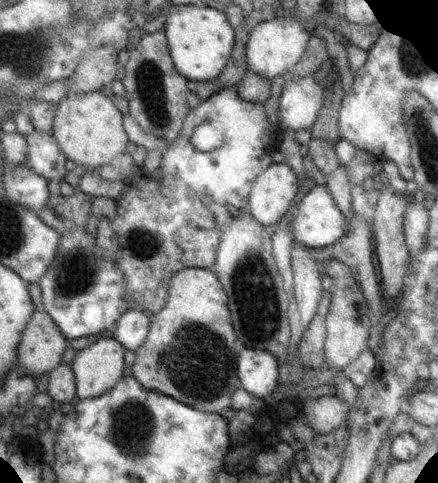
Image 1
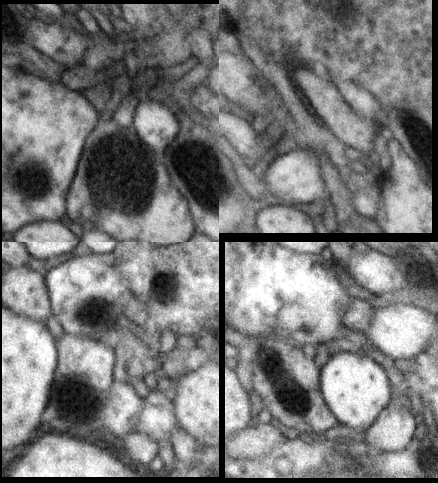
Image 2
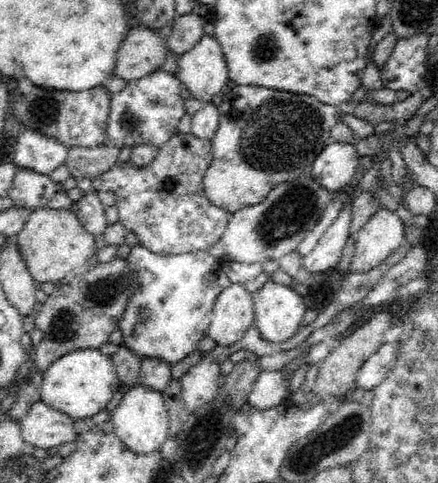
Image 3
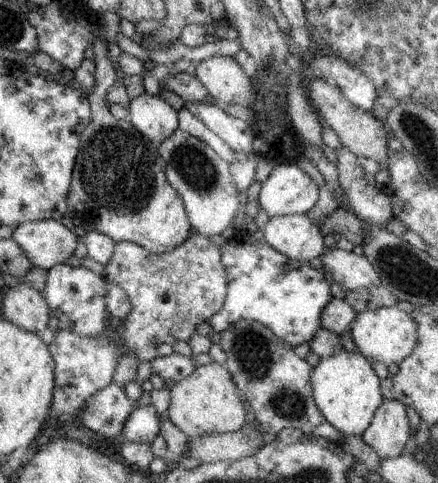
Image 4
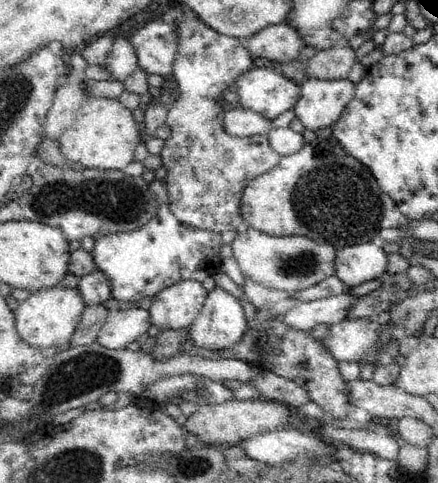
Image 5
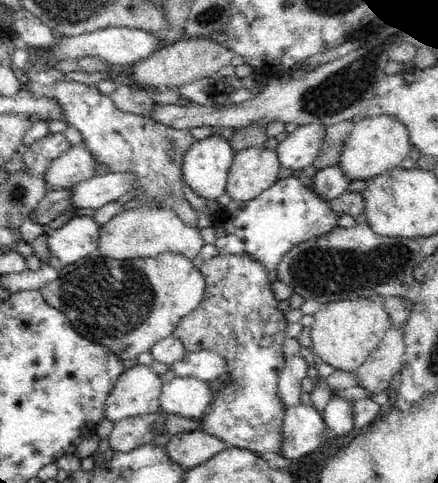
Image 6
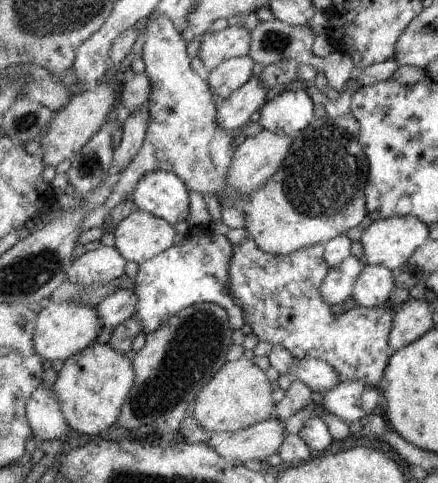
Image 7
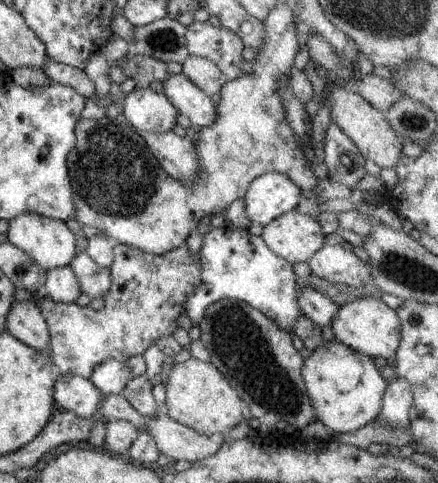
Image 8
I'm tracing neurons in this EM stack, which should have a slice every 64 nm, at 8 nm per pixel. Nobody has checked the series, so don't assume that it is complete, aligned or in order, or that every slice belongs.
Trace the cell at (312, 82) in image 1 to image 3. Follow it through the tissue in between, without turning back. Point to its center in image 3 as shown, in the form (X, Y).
(199, 386)

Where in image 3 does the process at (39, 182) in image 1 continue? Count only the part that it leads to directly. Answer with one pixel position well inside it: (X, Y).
(42, 154)

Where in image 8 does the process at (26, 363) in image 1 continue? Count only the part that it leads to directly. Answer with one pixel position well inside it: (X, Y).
(25, 322)

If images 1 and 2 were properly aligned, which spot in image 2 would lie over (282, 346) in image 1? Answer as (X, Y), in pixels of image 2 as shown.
(191, 126)

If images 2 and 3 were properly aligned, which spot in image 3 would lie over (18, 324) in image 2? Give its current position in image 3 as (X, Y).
(112, 48)

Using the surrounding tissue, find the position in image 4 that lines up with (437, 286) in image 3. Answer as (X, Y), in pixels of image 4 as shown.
(283, 28)

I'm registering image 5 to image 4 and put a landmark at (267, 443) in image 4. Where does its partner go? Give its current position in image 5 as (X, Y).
(29, 159)

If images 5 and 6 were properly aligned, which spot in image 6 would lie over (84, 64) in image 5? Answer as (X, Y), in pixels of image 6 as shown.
(377, 399)

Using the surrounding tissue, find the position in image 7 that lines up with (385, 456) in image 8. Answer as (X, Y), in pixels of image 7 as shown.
(52, 456)

